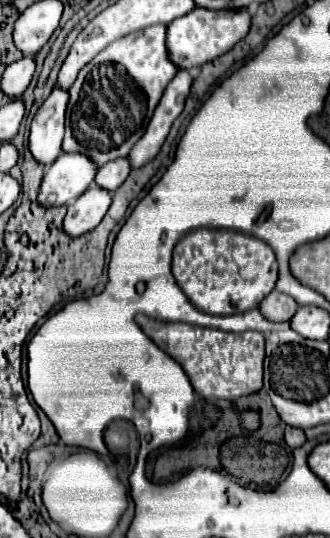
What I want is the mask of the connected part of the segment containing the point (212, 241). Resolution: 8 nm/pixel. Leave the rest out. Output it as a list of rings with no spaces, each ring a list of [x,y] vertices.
[[[196,229],[176,243],[172,273],[194,307],[210,315],[232,315],[260,305],[276,285],[278,263],[270,245],[256,237],[228,229]]]

